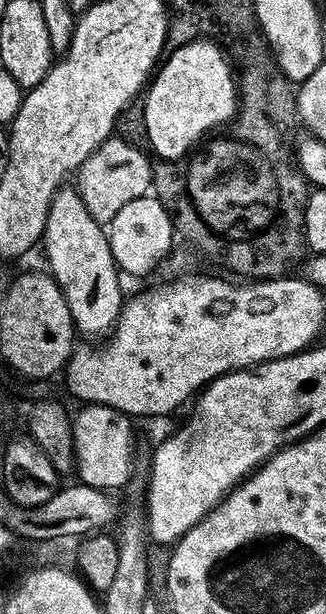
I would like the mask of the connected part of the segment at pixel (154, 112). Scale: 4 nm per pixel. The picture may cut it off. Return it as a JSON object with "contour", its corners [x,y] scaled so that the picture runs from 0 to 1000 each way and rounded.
{"contour":[[[650,65],[543,73],[531,80],[540,83],[521,91],[515,88],[475,116],[439,155],[436,181],[451,236],[466,238],[463,249],[479,249],[482,259],[561,259],[635,212],[721,194],[730,184],[730,127],[702,90],[690,83],[684,88],[663,75],[672,73]]]}

